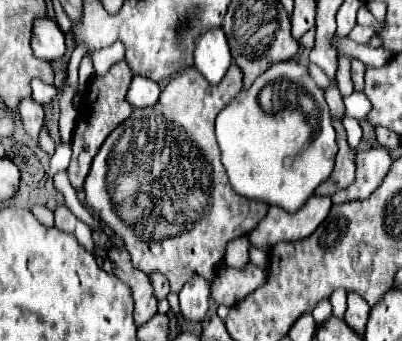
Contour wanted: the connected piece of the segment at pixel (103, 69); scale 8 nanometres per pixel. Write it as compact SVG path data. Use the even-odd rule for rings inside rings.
M116 42L116 44L108 46L108 48L96 50L96 52L92 52L92 60L94 60L96 74L106 74L112 64L124 60L124 46L120 42Z

